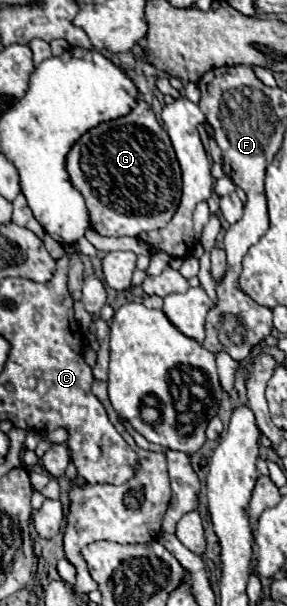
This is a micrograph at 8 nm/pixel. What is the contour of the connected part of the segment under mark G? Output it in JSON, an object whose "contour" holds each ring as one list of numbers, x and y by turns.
{"contour":[[137,100,137,106,127,116,103,122,97,128,83,134,67,156,67,172,73,186,85,198,91,216,91,228,101,236,139,236,141,232,165,228,171,222,175,208,179,208,183,188,181,168,175,160,175,150,171,148,167,132,157,122,157,116,145,100]]}

